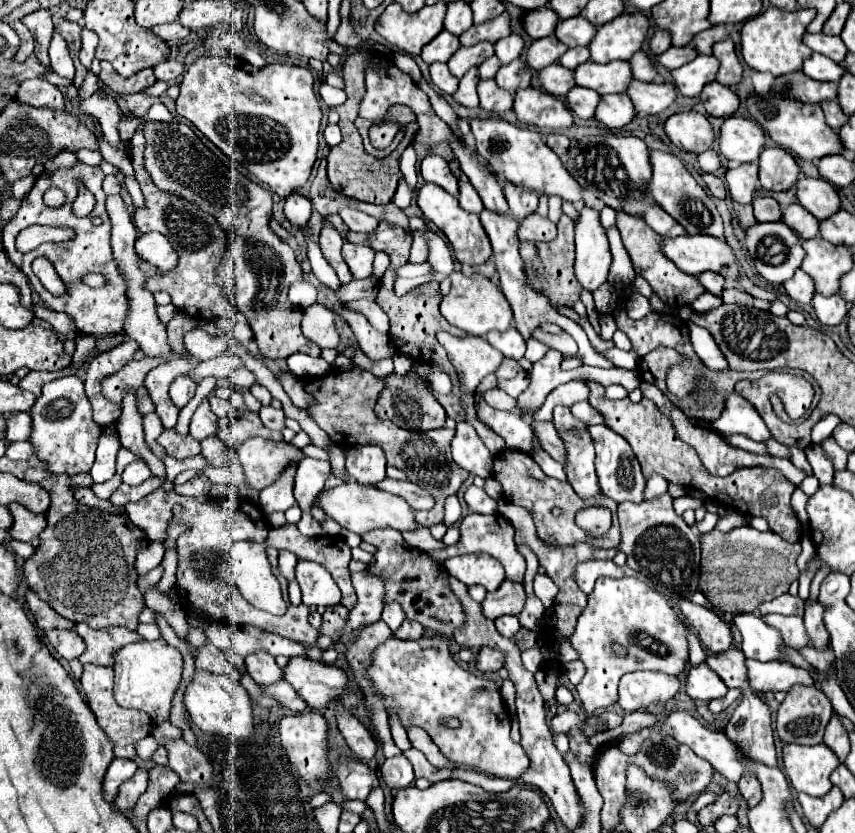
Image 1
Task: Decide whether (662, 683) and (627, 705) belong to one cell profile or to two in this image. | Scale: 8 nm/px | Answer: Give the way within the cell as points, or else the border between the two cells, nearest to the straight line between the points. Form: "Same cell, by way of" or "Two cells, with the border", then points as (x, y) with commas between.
Same cell, by way of (645, 697)

